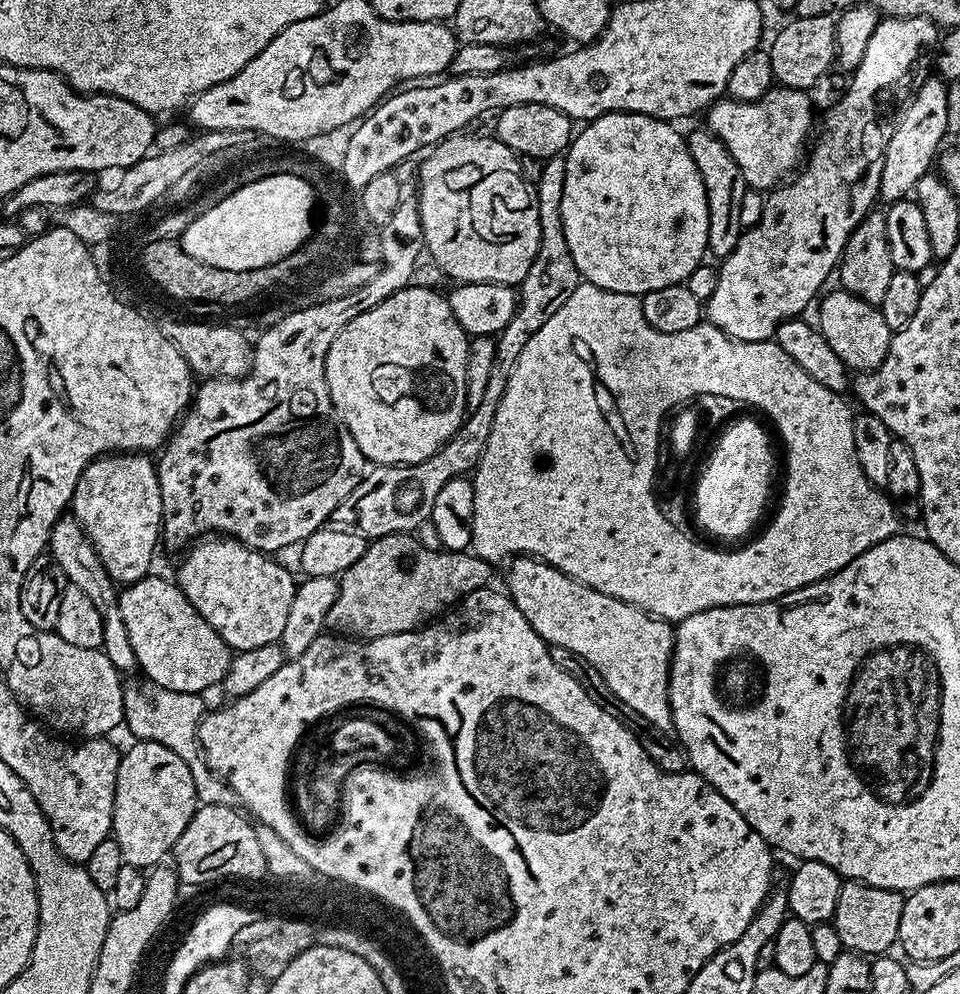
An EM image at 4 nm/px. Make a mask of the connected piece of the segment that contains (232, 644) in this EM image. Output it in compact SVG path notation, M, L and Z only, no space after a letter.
M223 534L201 539L193 543L183 553L184 561L174 575L175 583L190 598L194 610L214 626L228 647L241 652L254 650L254 646L266 646L279 641L282 629L286 627L286 617L290 615L290 602L294 602L297 581L271 555L257 552L255 548L247 548L241 540L233 540Z

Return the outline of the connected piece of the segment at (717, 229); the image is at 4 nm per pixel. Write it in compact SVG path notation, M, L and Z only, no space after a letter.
M706 128L687 135L688 149L702 175L702 186L706 186L706 206L708 207L708 252L716 258L728 256L741 236L742 229L738 218L738 206L742 206L742 194L746 185L734 162L733 155L726 150L726 146L717 136Z

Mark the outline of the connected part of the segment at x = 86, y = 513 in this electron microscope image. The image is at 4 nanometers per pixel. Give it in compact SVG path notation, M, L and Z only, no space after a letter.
M105 454L98 460L92 460L78 478L78 486L72 495L71 515L86 530L102 566L115 580L117 585L136 584L143 576L153 571L152 559L156 556L156 544L162 540L162 494L156 477L156 464L148 461L144 454Z

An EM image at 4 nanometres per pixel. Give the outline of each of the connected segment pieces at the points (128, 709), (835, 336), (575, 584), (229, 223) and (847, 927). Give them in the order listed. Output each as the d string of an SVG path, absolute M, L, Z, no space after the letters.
M147 682L132 685L129 683L124 689L124 724L136 735L137 741L153 740L159 744L165 744L167 748L174 750L174 754L178 754L178 758L182 758L182 762L186 762L186 766L194 778L194 790L200 804L236 808L238 804L236 792L208 765L208 759L200 750L200 722L206 715L204 699L205 697L198 692L175 692Z
M843 290L835 291L826 293L820 300L820 333L847 368L857 373L871 372L886 358L894 329L886 326L886 318L882 318L877 305Z
M517 556L507 565L508 588L507 595L526 614L526 622L534 626L534 630L549 646L562 646L574 654L584 656L594 670L630 706L638 710L646 722L654 722L654 726L665 730L672 728L672 711L668 701L668 669L672 667L672 650L676 647L674 628L667 620L660 620L649 612L643 612L632 604L603 596L598 590L570 578L565 572L558 571L545 560L534 556Z
M274 174L273 177L262 178L261 181L250 182L249 185L243 185L238 190L235 190L234 194L230 194L228 198L223 198L222 202L218 202L210 210L206 210L201 217L198 217L196 221L191 222L188 229L183 234L182 243L186 254L190 254L190 258L198 258L198 262L206 262L206 266L218 266L222 270L254 270L255 268L261 268L262 266L270 266L271 264L277 264L279 260L284 260L288 256L293 256L295 252L298 252L303 247L309 237L314 232L314 219L312 220L312 203L317 203L317 194L313 191L311 185L305 182L300 177L295 177L294 174Z
M863 882L841 883L834 923L845 949L868 958L887 953L888 947L891 944L893 947L900 939L898 926L902 922L904 898L905 893L896 892L893 888L879 888Z

